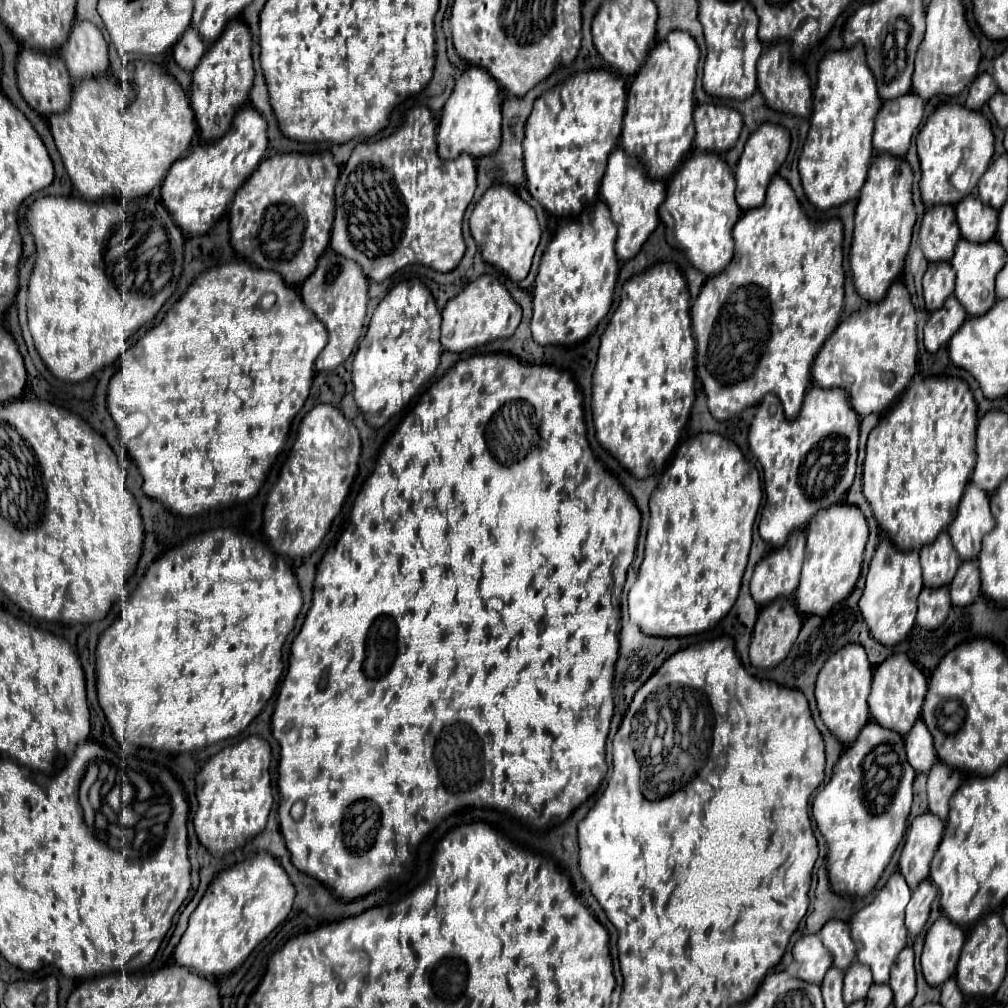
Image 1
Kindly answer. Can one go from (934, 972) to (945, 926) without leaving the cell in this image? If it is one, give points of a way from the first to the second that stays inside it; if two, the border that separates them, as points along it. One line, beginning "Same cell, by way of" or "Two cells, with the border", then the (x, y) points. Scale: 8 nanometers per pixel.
Same cell, by way of (937, 972), (939, 952)

